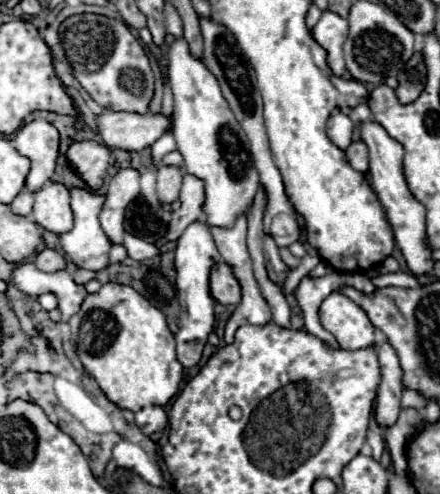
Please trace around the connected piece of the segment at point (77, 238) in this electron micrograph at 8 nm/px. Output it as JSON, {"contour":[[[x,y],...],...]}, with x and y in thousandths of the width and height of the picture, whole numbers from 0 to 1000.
{"contour":[[[166,383],[161,387],[161,423],[170,435],[170,460],[157,472],[143,472],[134,480],[152,524],[166,528],[175,540],[193,540],[207,549],[225,549],[225,545],[239,545],[248,536],[252,488],[243,484],[243,476],[234,472],[234,464],[225,455],[225,427],[234,419],[234,407],[239,407],[239,399],[216,391],[216,387]]]}

